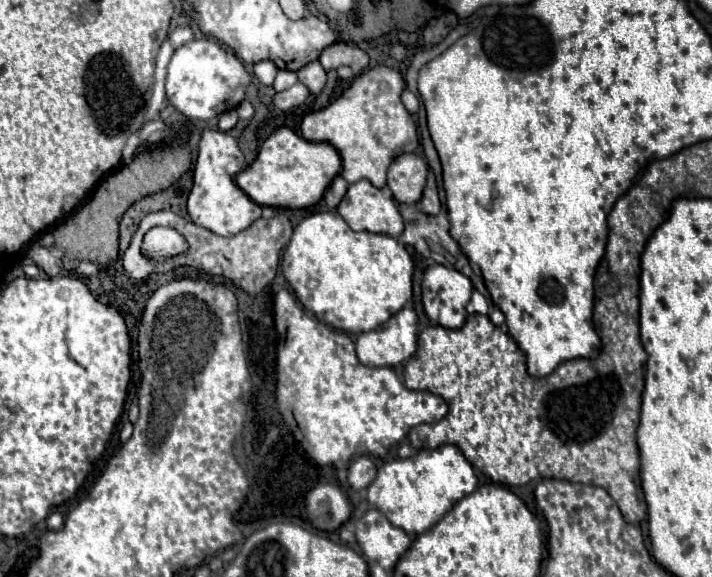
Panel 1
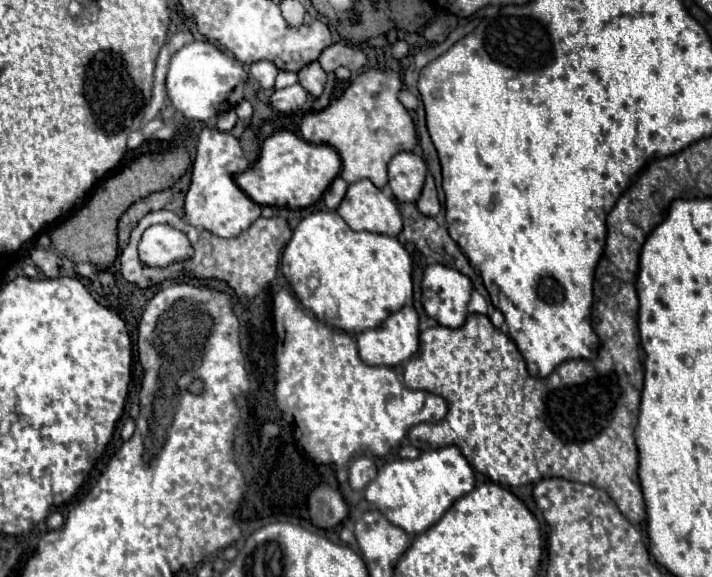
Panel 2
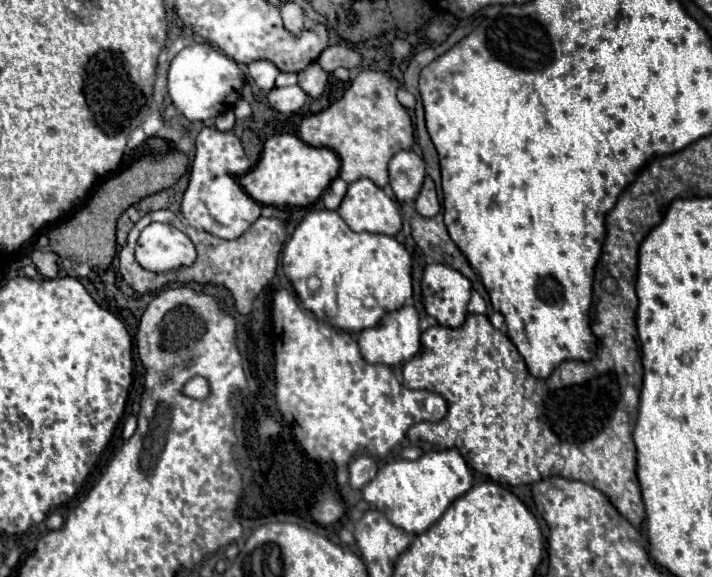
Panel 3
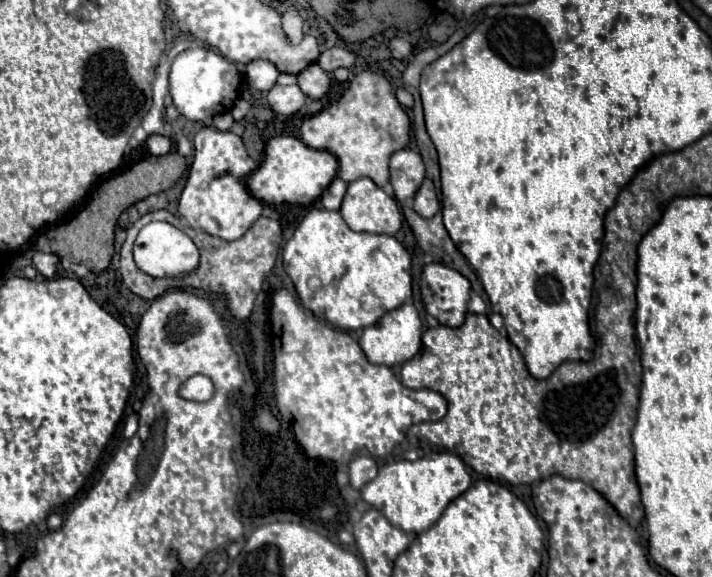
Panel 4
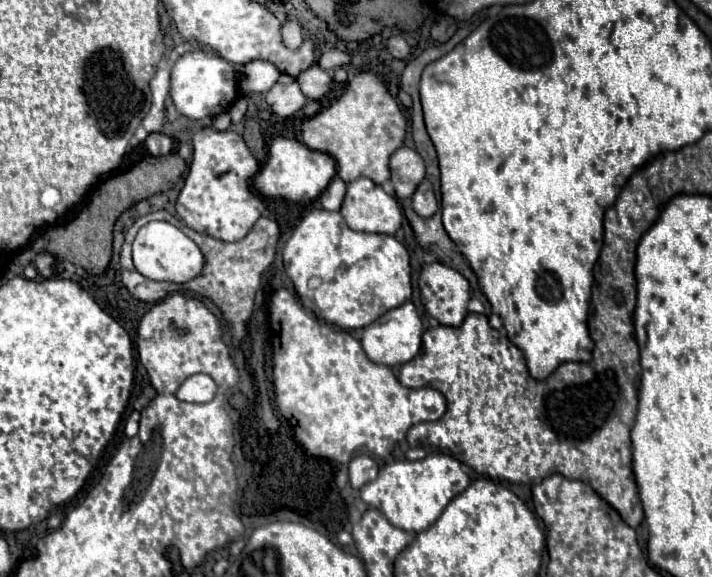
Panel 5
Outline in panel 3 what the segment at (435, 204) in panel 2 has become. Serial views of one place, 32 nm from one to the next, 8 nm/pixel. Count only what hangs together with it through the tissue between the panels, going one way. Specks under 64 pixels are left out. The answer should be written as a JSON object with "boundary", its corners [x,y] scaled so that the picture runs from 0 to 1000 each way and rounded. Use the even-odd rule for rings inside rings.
{"boundary":[[[598,305],[593,329],[590,329],[590,336],[584,340],[584,347],[581,347],[581,360],[584,360],[587,371],[593,371],[593,374],[598,374],[598,378],[607,378],[607,374],[615,371],[618,350],[615,350],[615,340],[612,340],[612,326],[610,326],[607,308]]]}

